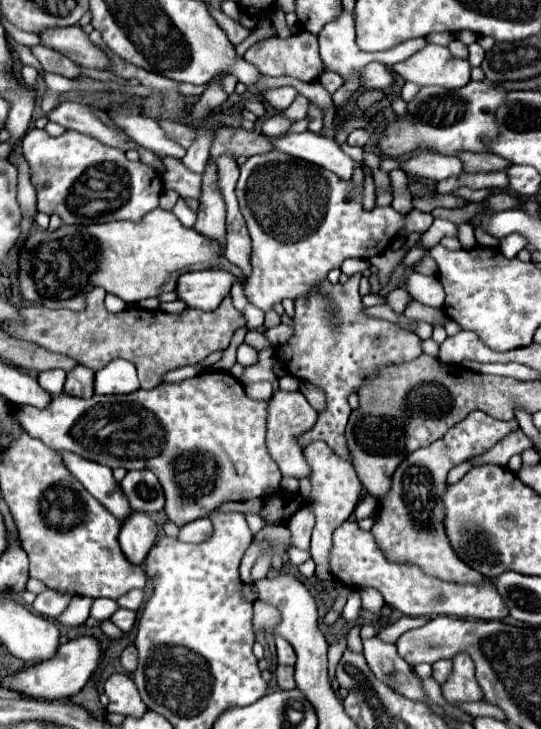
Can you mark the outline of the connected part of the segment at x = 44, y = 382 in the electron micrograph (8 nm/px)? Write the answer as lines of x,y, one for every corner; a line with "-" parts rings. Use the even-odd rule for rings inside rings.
50,370
50,372
40,372
40,374
38,374
40,386
46,388
46,392
50,392
52,396
62,394
64,378
66,378
66,372
64,372
64,370

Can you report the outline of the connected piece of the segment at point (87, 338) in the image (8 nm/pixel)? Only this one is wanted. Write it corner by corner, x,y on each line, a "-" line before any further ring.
94,288
94,292
88,292
88,306
84,312
50,310
46,306
24,306
20,308
20,316
20,324
2,324
8,336
28,340
50,352
70,356
94,372
116,358
124,358
136,366
140,388
146,390
158,386
164,372
180,366
194,366
202,362
208,354
224,350
230,344
234,330
246,326
242,314
230,304
230,296
222,300
222,304
212,312
188,308
182,314
166,314
162,310
128,308
124,312
112,314
104,308
102,288

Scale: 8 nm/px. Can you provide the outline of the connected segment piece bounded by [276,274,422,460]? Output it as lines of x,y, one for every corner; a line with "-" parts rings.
354,274
346,284
330,284
324,280
312,294
296,298
294,336
276,350
292,376
318,384
326,392
328,408
320,412
314,428
302,436
302,448
310,444
310,440
324,440
346,460
350,460
350,454
348,448
342,446
342,440
344,426
352,412
348,396
358,392
358,388
362,388
368,378
374,378
380,368
410,362
422,354
422,340
416,334
408,334
388,320
364,314
362,296
358,292
360,278
362,274

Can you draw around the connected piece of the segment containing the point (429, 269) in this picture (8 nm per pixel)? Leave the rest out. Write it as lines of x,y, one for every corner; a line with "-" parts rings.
426,256
418,266
412,266
412,270
414,270
414,272
420,272
420,274
424,274
424,276
436,276
436,272
438,272
436,262
434,262
430,256

